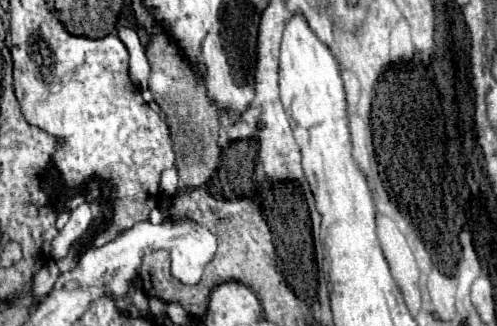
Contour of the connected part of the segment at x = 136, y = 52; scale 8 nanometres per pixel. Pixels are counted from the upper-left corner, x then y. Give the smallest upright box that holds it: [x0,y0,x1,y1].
[118,27,150,89]

